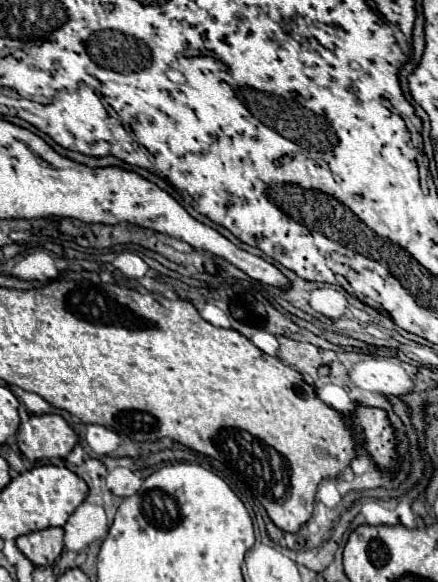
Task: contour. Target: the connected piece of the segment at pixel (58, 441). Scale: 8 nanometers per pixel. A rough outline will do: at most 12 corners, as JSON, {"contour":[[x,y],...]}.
{"contour":[[29,415],[17,445],[29,461],[63,459],[77,435],[61,415]]}

